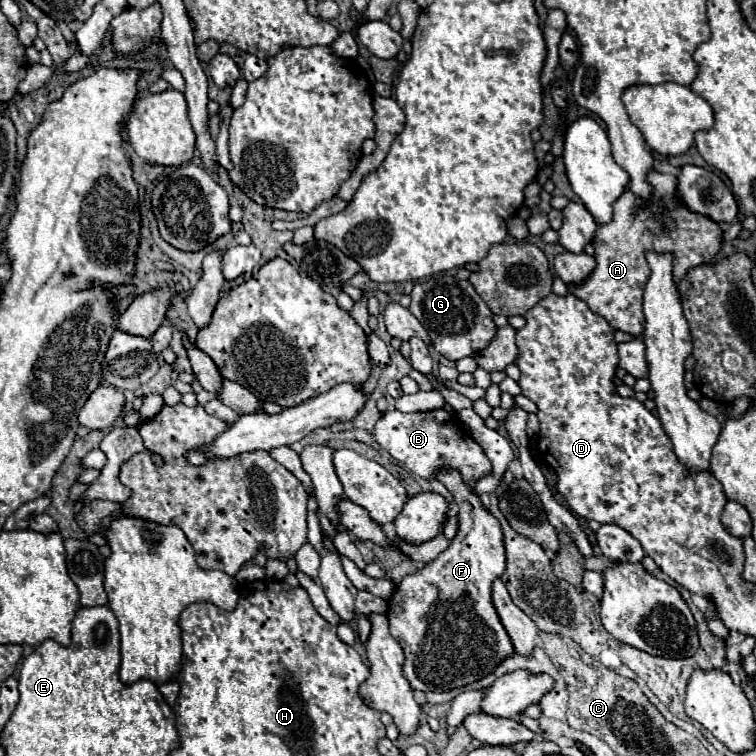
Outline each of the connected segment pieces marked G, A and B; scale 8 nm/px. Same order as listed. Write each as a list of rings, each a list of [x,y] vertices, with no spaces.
[[[441,274],[425,282],[417,282],[411,292],[409,310],[425,326],[433,348],[453,362],[465,356],[475,356],[485,346],[489,346],[489,342],[497,334],[497,326],[493,324],[491,310],[475,292],[473,284],[469,280],[457,280],[455,276],[449,274]]]
[[[649,170],[647,182],[653,186],[649,200],[635,196],[631,192],[631,188],[627,186],[625,192],[613,204],[613,220],[609,224],[597,224],[597,232],[595,232],[595,238],[591,242],[593,248],[595,248],[597,266],[583,282],[569,284],[569,292],[573,296],[577,296],[579,300],[583,300],[593,312],[601,314],[611,324],[613,330],[623,330],[623,332],[629,332],[629,334],[635,334],[635,336],[643,334],[643,328],[645,328],[643,290],[645,290],[645,284],[651,276],[651,268],[647,264],[645,254],[647,252],[671,254],[673,256],[673,280],[675,280],[675,284],[679,284],[681,280],[687,278],[689,270],[703,266],[703,264],[713,264],[715,256],[721,250],[721,240],[723,240],[723,230],[719,228],[719,224],[715,220],[711,220],[709,216],[691,212],[685,206],[685,202],[681,200],[681,196],[677,192],[677,176],[663,174],[663,172],[657,172],[657,170]]]
[[[431,410],[423,416],[409,416],[403,412],[385,412],[373,430],[375,440],[401,464],[421,478],[433,478],[441,468],[455,468],[465,482],[479,480],[491,472],[491,462],[483,448],[463,432],[457,416],[449,416],[443,410]]]

